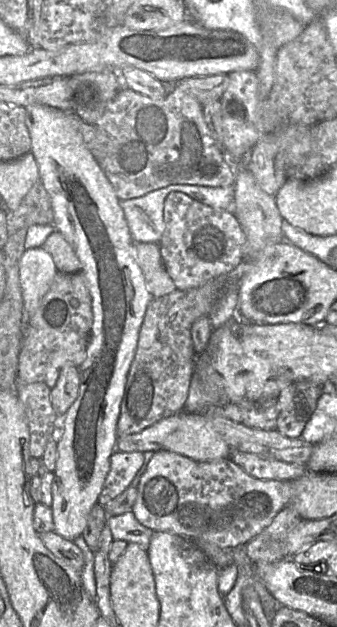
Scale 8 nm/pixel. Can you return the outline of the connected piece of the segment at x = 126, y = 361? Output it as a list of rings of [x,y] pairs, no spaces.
[[[30,105],[25,108],[25,124],[31,138],[31,151],[39,170],[39,181],[48,193],[53,213],[53,226],[74,248],[82,266],[92,298],[93,326],[86,357],[79,366],[81,374],[78,397],[62,421],[63,433],[58,442],[56,468],[52,483],[52,513],[54,532],[74,541],[87,523],[87,517],[98,503],[105,478],[110,469],[111,456],[118,441],[117,424],[125,392],[128,373],[135,356],[140,330],[146,311],[154,299],[140,267],[133,241],[120,201],[115,191],[86,147],[79,131],[63,110]]]

